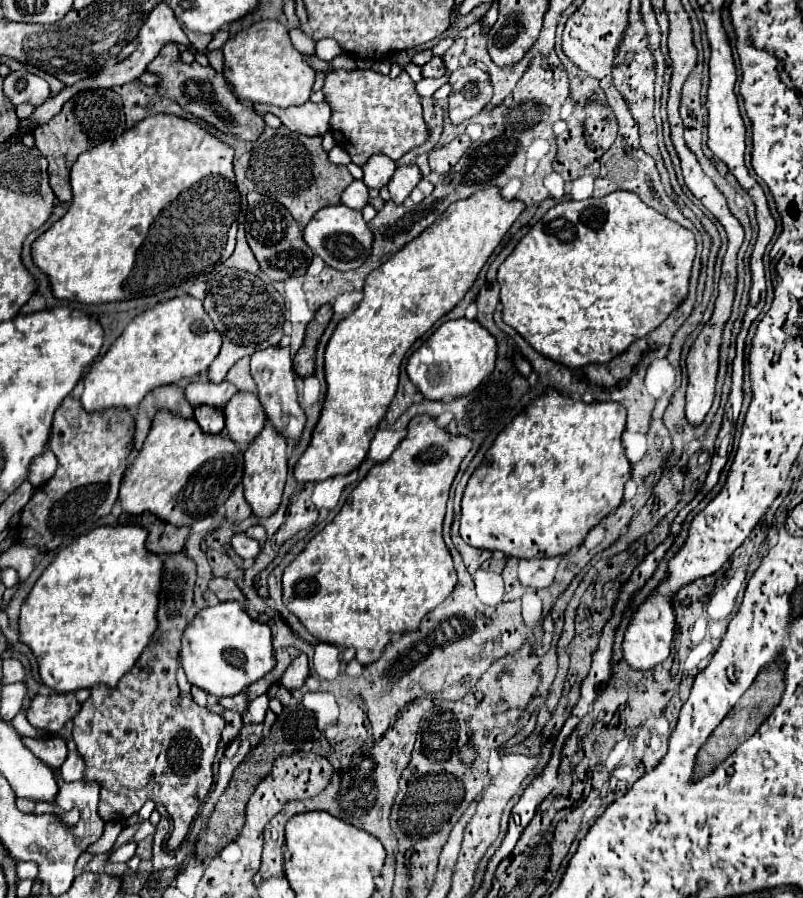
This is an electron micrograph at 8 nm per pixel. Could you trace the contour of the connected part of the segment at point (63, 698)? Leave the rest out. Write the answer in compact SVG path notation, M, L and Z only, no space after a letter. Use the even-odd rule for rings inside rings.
M39 694L33 698L31 708L27 710L27 720L31 726L41 730L59 730L67 720L79 712L81 704L75 700L75 694Z

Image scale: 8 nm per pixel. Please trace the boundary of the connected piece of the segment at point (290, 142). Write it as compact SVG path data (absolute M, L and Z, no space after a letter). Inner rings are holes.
M285 126L265 128L265 132L257 138L247 166L247 178L251 180L255 192L281 202L301 226L307 226L321 208L337 206L343 190L353 182L345 166L335 166L327 160L327 152L321 148L319 136L309 138L295 134Z

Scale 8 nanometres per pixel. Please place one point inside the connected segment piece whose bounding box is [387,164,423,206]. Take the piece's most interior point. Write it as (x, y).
(405, 178)

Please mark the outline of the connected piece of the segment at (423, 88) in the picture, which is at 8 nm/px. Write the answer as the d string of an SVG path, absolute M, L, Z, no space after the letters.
M443 76L443 78L423 78L419 84L417 84L417 90L421 97L431 98L433 94L439 89L441 84L445 84L449 80L449 76Z

